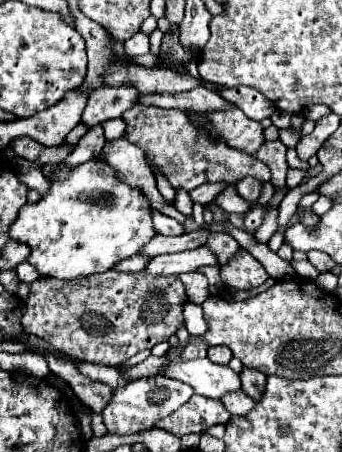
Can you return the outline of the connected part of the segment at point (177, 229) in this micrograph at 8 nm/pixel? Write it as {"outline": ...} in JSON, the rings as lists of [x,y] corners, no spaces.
{"outline":[[[151,209],[151,217],[153,217],[153,225],[155,225],[155,231],[163,233],[163,235],[181,235],[185,233],[183,225],[177,223],[175,219],[167,217],[165,213],[161,213],[159,209]]]}

